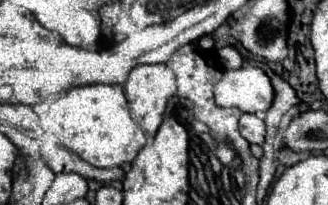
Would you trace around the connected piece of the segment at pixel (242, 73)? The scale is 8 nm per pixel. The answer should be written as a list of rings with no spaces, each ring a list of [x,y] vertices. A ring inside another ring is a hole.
[[[242,66],[238,70],[226,70],[224,76],[214,86],[214,100],[218,102],[218,106],[234,106],[250,114],[266,112],[272,104],[272,98],[274,98],[272,82],[266,76],[266,72],[256,66]]]

